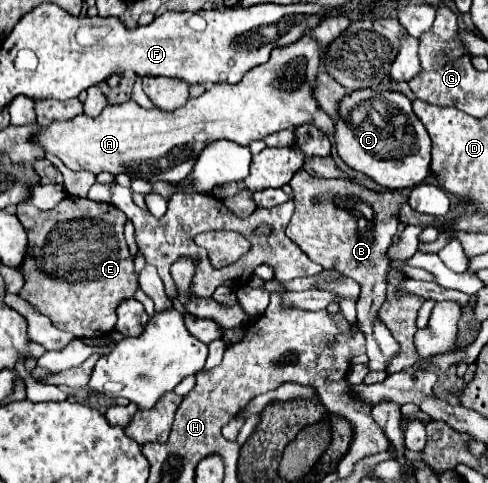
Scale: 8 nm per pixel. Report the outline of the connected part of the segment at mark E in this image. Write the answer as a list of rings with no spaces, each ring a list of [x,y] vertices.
[[[68,196],[48,212],[20,202],[16,216],[28,234],[28,252],[34,258],[18,268],[24,276],[20,296],[48,316],[56,328],[78,338],[110,334],[116,324],[116,306],[126,296],[132,298],[138,286],[134,260],[124,240],[124,212],[106,202]]]

